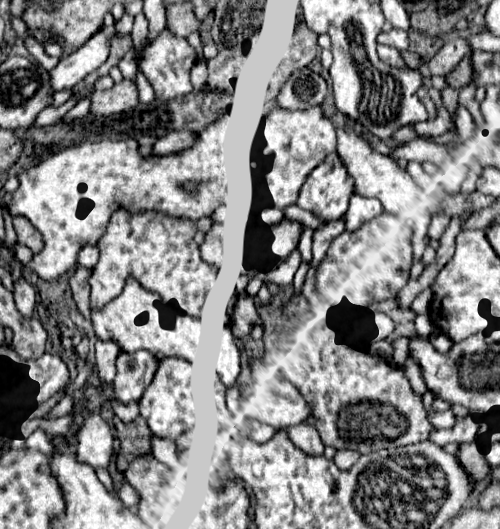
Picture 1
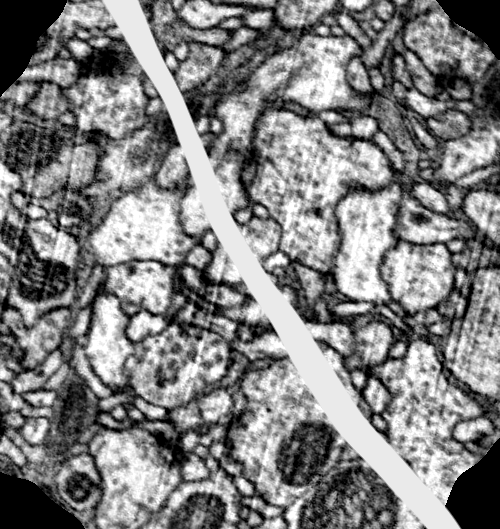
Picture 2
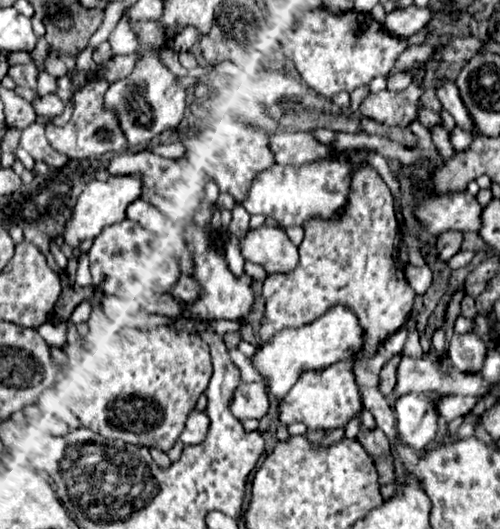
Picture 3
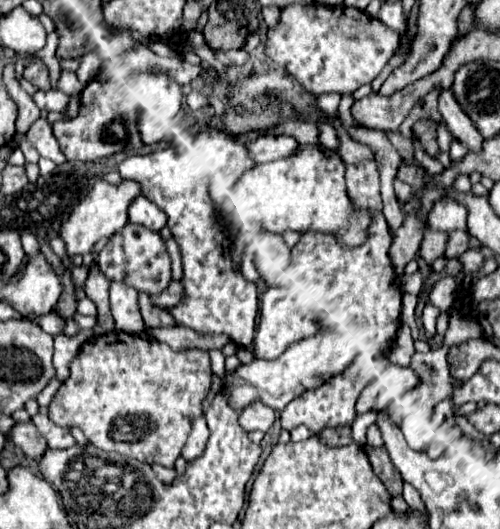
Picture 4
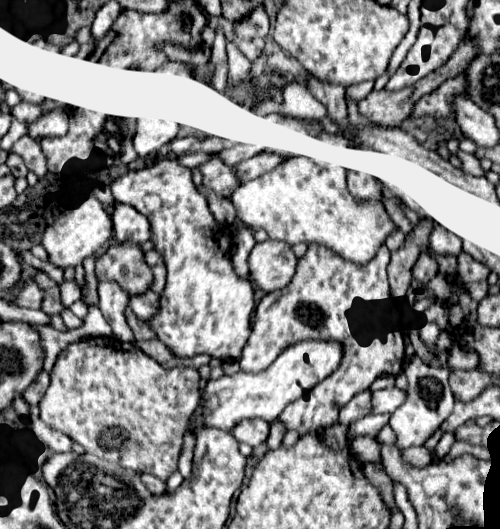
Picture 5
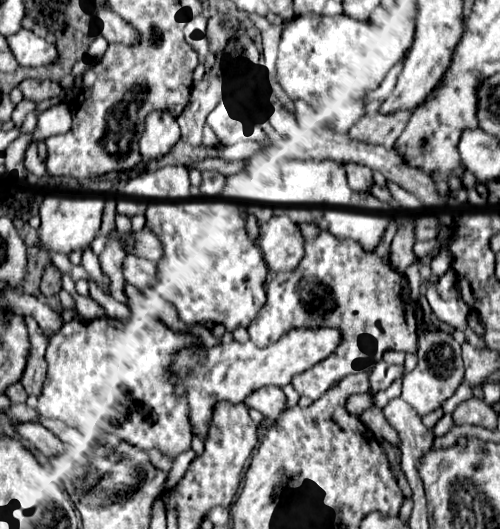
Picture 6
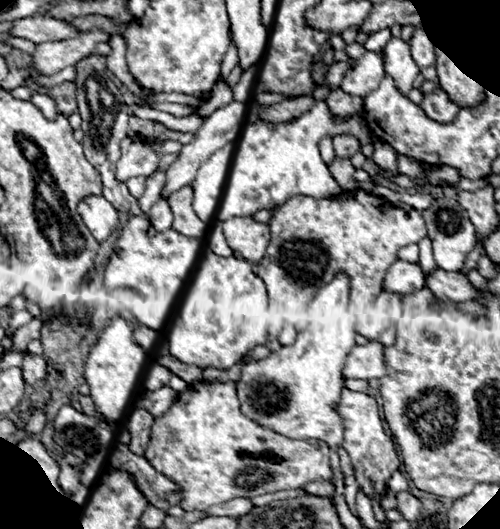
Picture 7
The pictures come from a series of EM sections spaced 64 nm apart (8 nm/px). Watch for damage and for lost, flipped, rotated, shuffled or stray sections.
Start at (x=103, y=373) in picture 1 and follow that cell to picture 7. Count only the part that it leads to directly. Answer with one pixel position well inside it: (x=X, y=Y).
(x=449, y=400)

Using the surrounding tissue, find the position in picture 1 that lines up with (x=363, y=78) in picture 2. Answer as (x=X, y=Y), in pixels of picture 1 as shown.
(x=32, y=246)

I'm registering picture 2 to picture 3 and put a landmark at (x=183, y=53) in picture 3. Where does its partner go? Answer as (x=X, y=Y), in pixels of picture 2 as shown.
(x=25, y=207)

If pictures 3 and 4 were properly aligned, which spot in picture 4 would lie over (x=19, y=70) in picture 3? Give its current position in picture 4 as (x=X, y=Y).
(x=28, y=69)

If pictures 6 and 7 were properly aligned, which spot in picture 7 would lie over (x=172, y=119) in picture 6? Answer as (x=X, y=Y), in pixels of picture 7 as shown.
(x=93, y=193)

